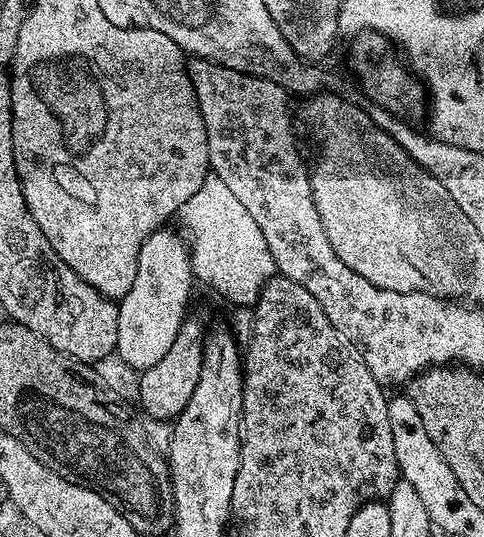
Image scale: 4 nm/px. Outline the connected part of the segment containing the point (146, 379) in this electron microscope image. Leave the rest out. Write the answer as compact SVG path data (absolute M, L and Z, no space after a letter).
M185 317L178 328L178 336L174 336L174 344L166 351L166 356L158 360L149 370L143 371L140 378L139 409L149 415L152 420L174 420L190 404L190 396L194 396L194 388L198 388L198 380L202 376L202 360L204 359L204 339L206 325L200 318Z

